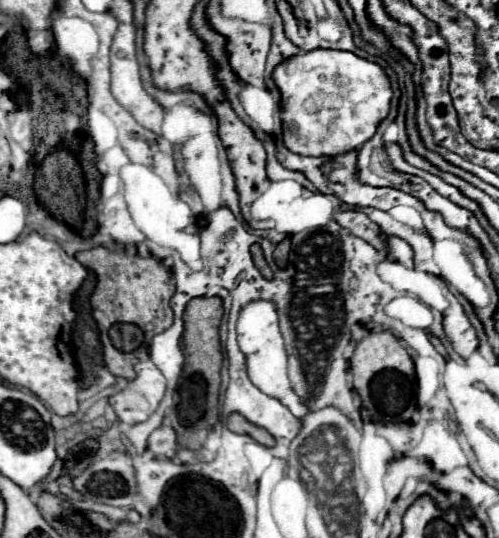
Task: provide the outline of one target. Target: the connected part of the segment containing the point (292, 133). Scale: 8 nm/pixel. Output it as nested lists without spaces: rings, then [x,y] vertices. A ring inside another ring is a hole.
[[[342,50],[300,52],[274,70],[282,92],[284,144],[302,156],[338,156],[356,150],[374,136],[390,112],[392,86],[388,74],[370,60]]]

